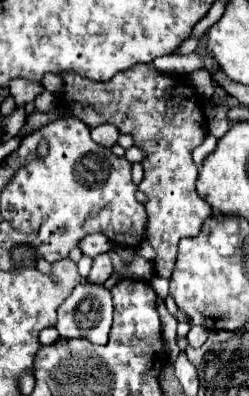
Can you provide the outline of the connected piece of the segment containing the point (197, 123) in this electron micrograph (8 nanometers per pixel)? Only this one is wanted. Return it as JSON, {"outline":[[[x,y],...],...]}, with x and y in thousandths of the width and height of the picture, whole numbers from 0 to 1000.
{"outline":[[[558,162],[550,172],[526,172],[526,182],[486,182],[422,212],[373,207],[293,182],[253,182],[245,202],[261,222],[237,242],[237,273],[221,268],[197,283],[133,278],[108,298],[108,313],[84,323],[76,348],[157,328],[165,318],[189,318],[245,288],[309,293],[357,323],[454,313],[486,338],[526,338],[542,369],[590,389],[566,404],[582,444],[558,465],[558,480],[590,495],[582,596],[631,636],[631,697],[687,702],[719,606],[783,596],[807,581],[815,556],[855,540],[847,520],[783,485],[799,429],[775,414],[767,384],[831,343],[831,298],[815,288],[815,263],[783,222],[743,187],[663,187],[598,162]]]}

